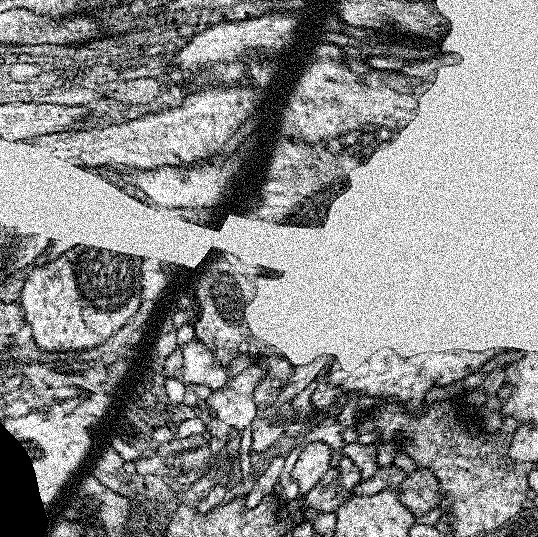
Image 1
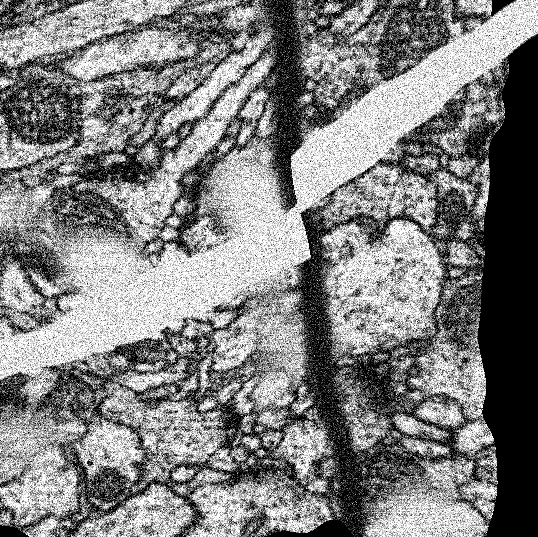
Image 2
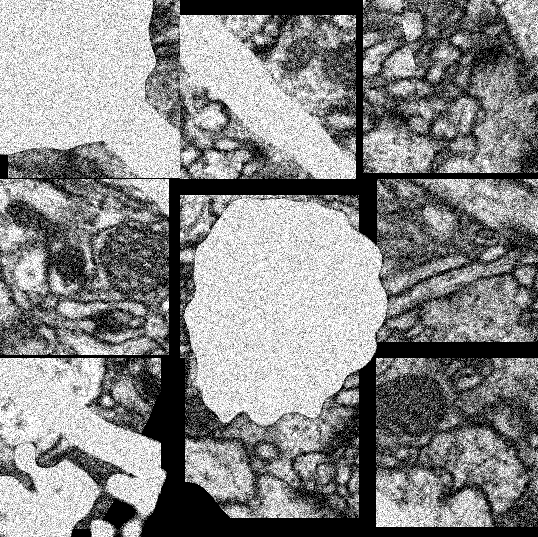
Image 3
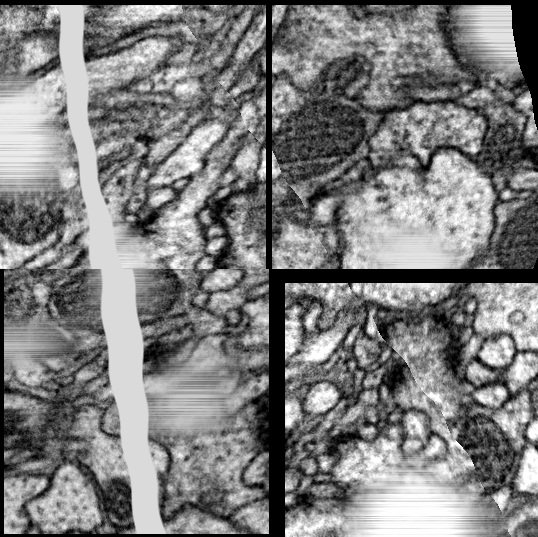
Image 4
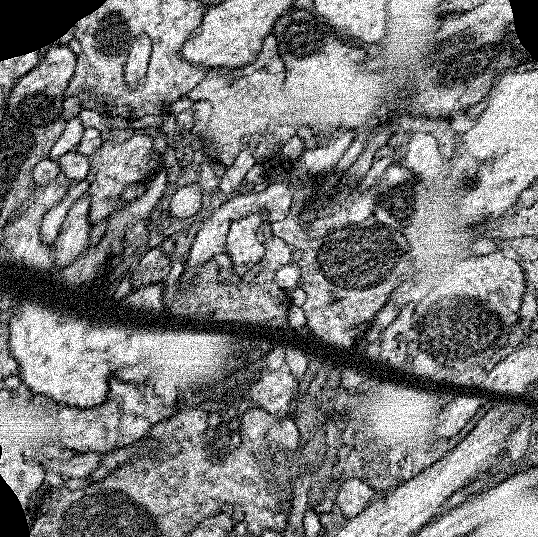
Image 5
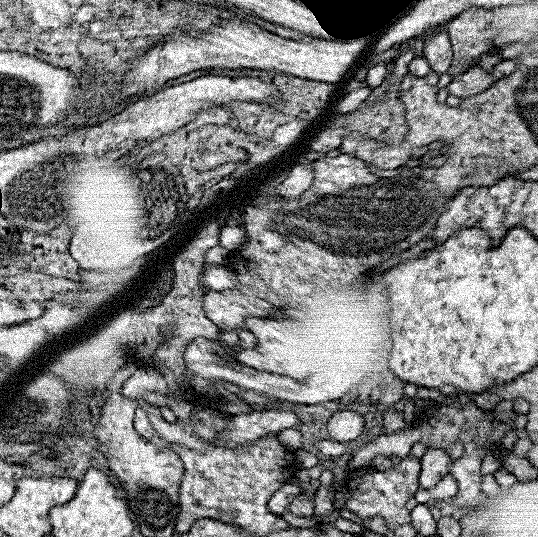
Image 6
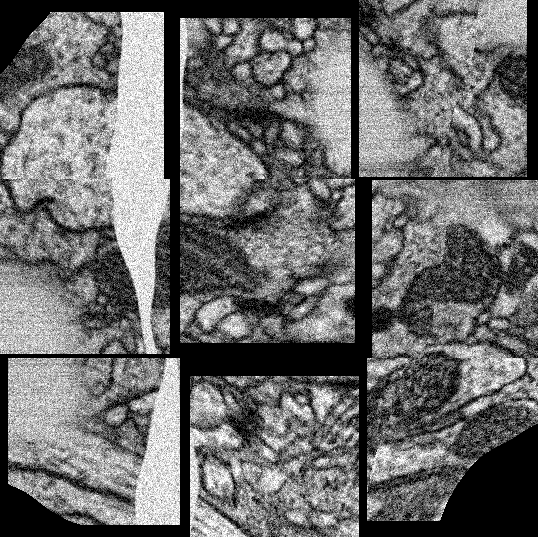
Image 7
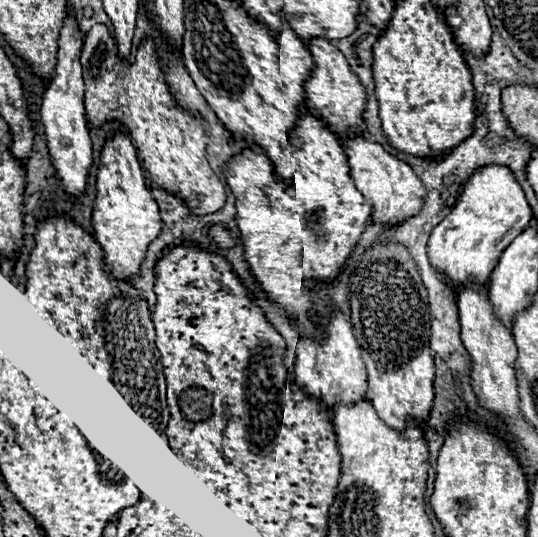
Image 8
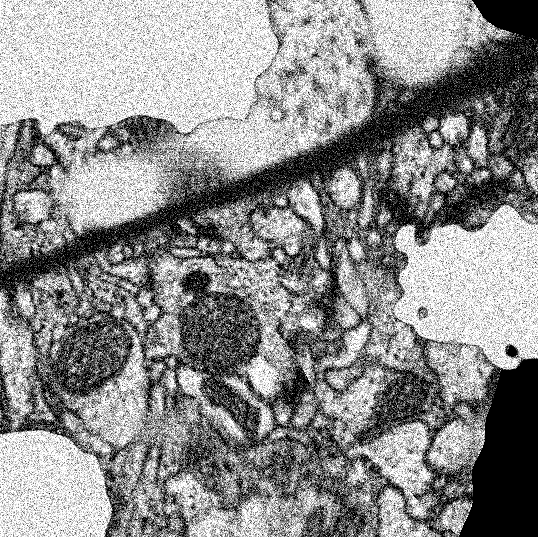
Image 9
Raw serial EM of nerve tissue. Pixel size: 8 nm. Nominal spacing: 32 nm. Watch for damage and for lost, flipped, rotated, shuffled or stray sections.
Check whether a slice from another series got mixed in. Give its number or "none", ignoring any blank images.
8

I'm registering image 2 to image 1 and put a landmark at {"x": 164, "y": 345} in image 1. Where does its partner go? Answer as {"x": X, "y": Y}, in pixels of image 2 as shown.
{"x": 146, "y": 233}

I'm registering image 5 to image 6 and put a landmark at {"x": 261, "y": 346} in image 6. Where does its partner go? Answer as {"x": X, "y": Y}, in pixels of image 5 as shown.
{"x": 255, "y": 236}

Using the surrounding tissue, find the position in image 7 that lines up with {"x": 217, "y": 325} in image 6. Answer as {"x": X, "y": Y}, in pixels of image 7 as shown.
{"x": 401, "y": 232}

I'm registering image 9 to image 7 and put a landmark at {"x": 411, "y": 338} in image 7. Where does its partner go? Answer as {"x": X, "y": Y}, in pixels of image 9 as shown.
{"x": 177, "y": 310}

